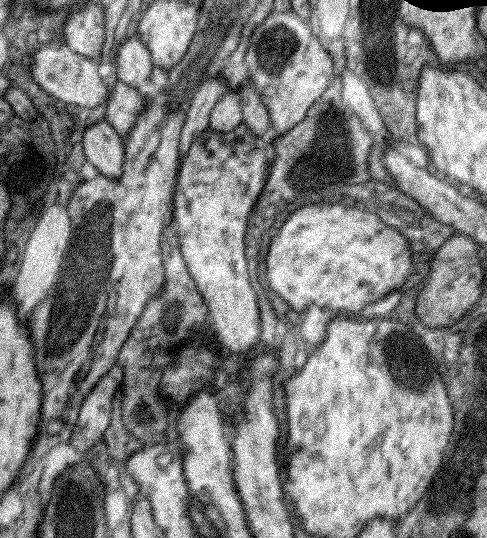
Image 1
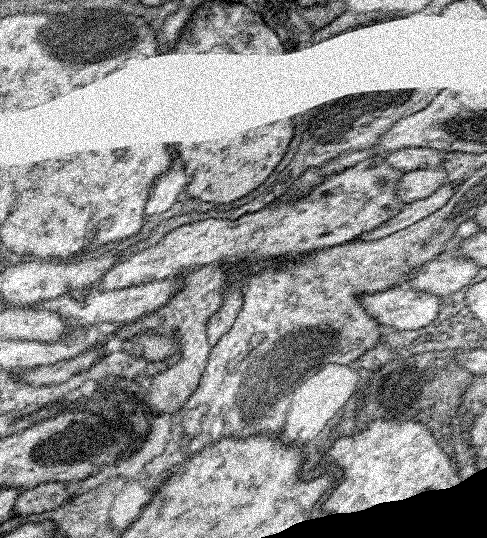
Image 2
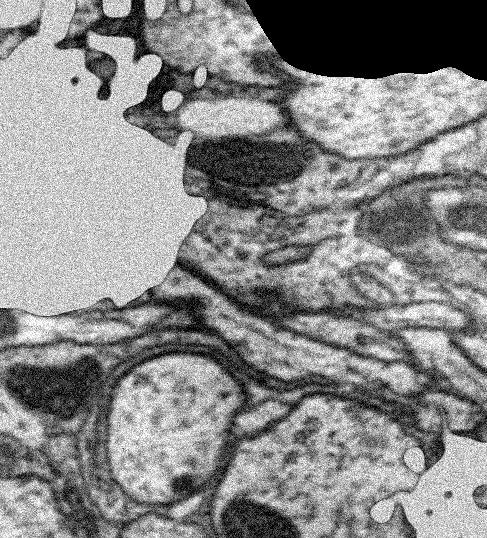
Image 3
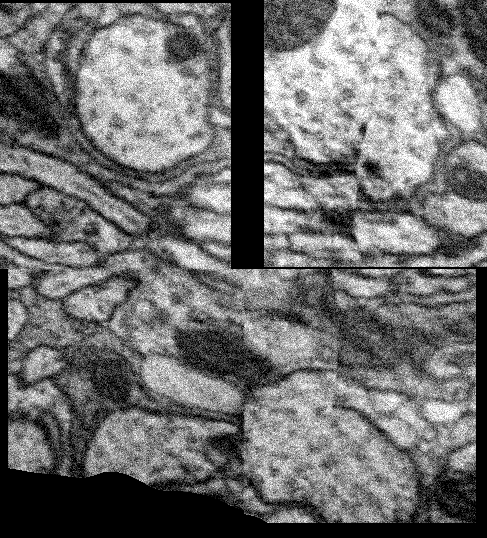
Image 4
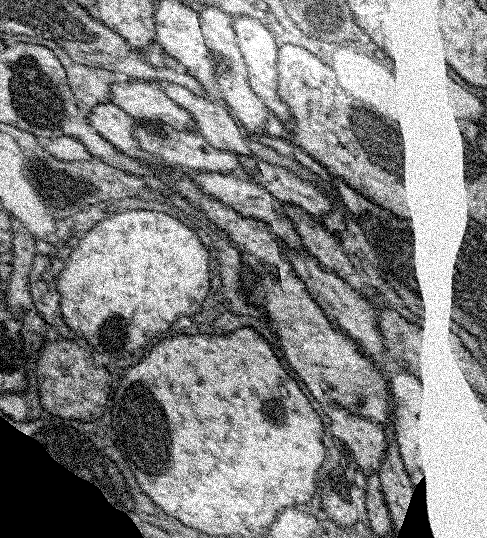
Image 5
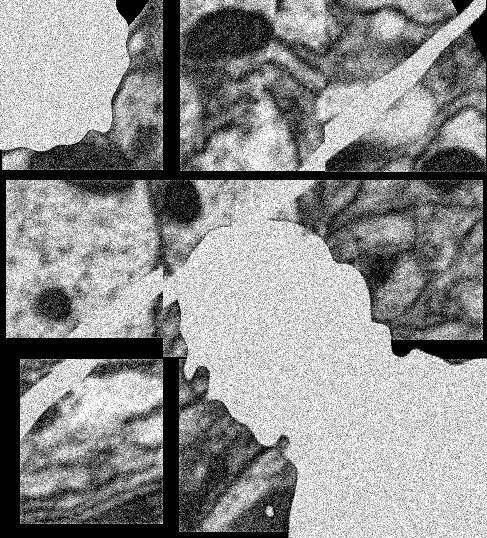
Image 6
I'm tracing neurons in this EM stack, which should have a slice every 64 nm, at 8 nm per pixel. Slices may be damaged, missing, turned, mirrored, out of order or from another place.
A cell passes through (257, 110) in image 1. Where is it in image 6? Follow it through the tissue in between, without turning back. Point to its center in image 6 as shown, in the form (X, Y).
(383, 235)

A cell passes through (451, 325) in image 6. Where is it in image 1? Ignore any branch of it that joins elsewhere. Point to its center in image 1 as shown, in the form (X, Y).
(134, 63)

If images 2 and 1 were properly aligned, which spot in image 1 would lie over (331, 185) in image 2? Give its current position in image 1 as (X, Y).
(240, 185)

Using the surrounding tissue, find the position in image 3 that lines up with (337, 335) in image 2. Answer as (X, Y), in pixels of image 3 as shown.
(193, 182)

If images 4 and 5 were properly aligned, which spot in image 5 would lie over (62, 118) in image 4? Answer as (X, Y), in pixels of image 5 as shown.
(98, 206)

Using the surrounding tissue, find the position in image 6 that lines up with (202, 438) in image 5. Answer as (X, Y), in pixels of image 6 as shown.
(54, 210)

